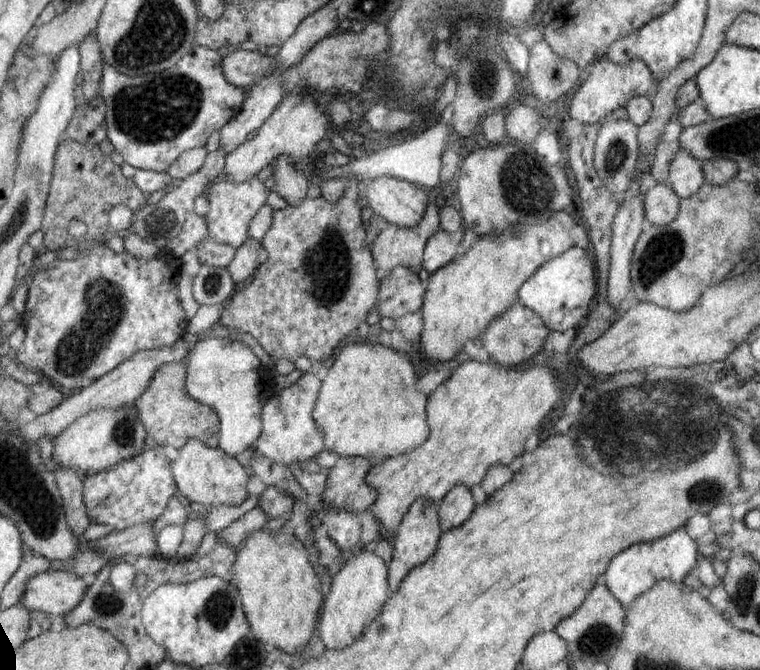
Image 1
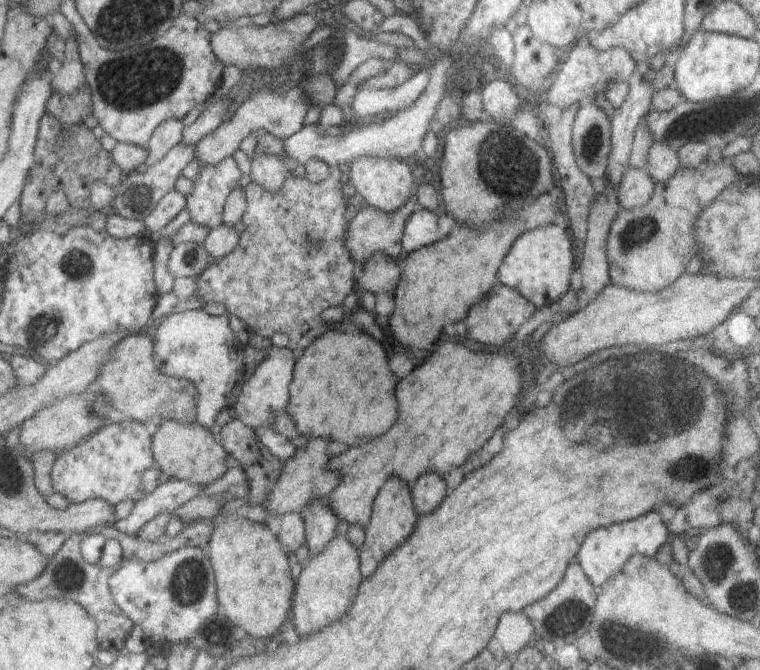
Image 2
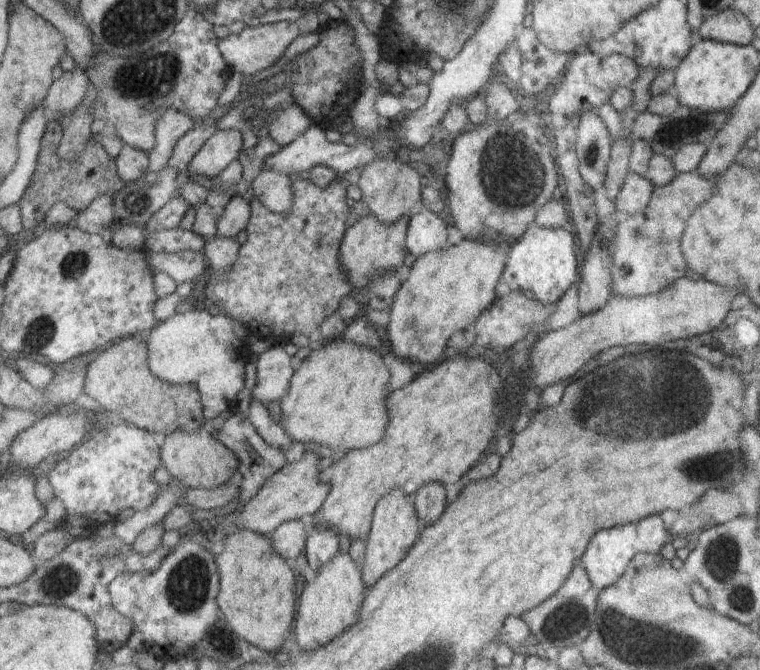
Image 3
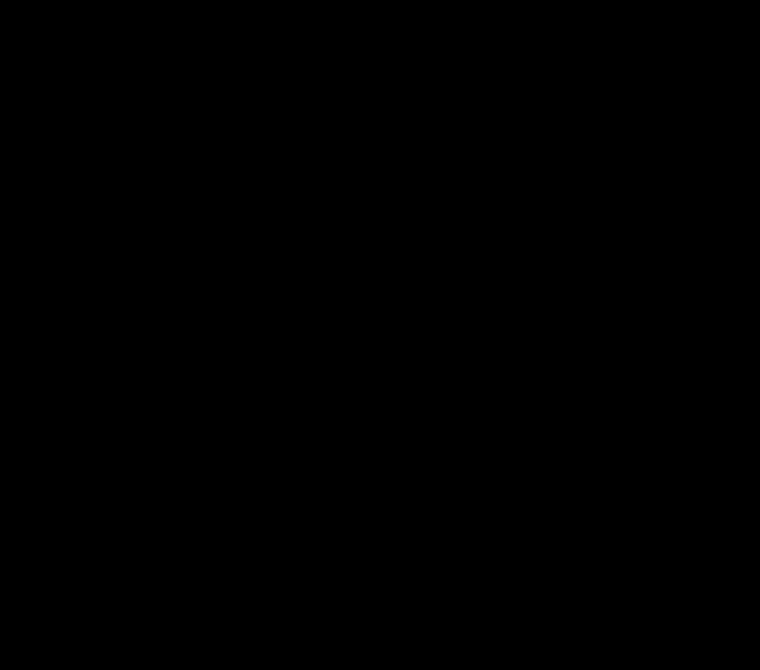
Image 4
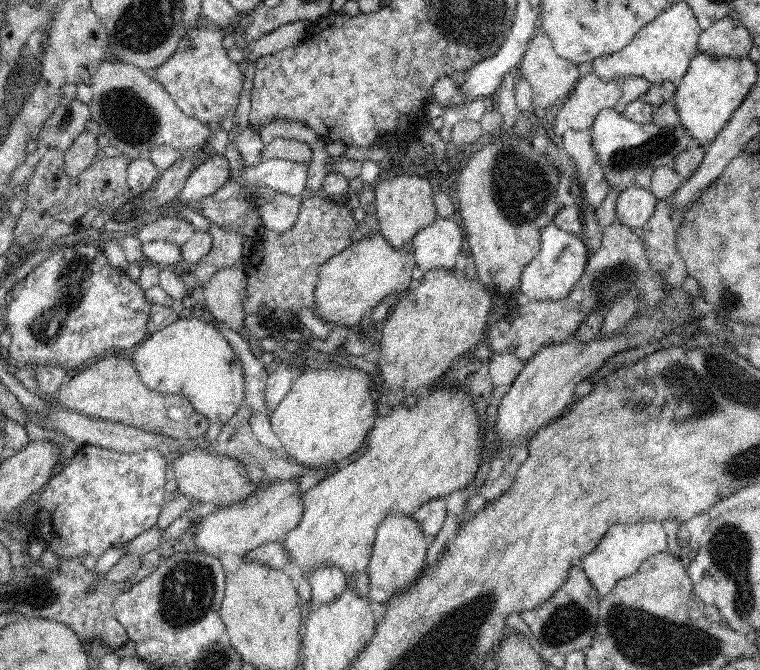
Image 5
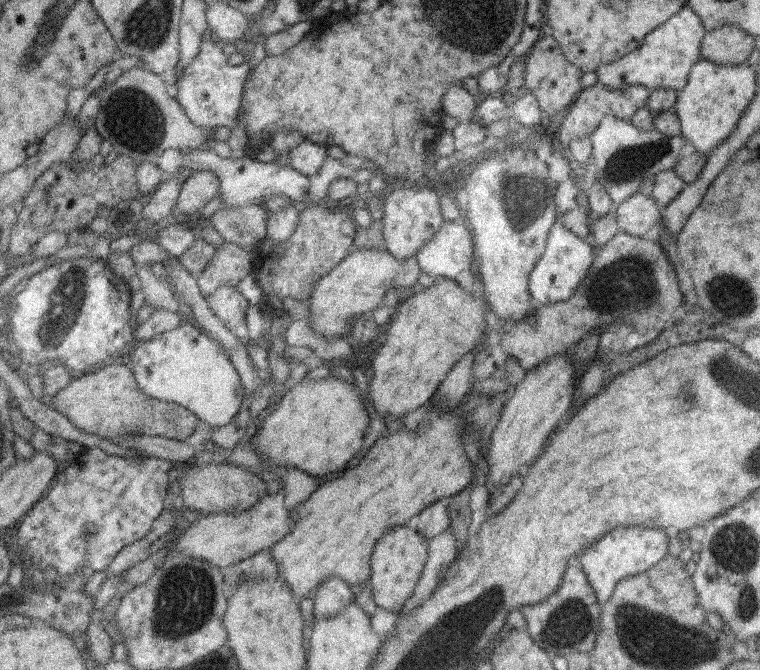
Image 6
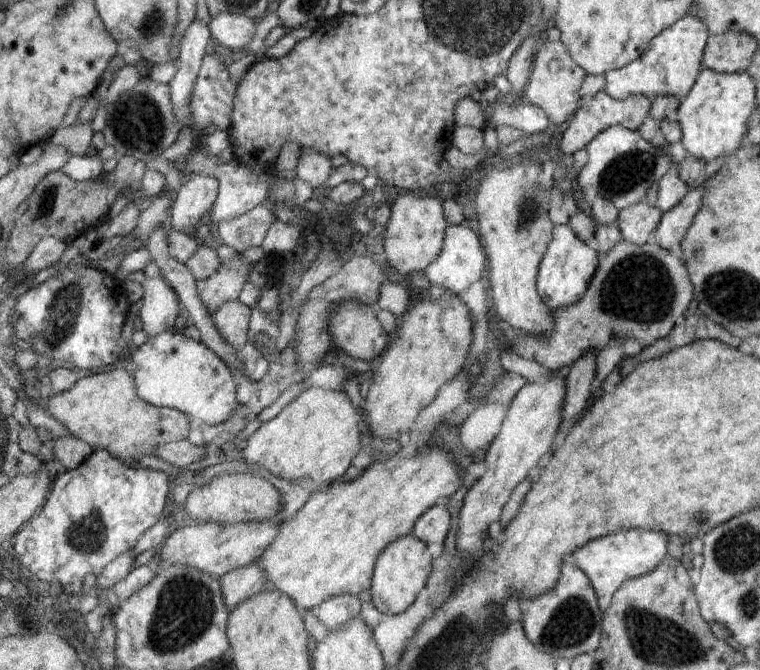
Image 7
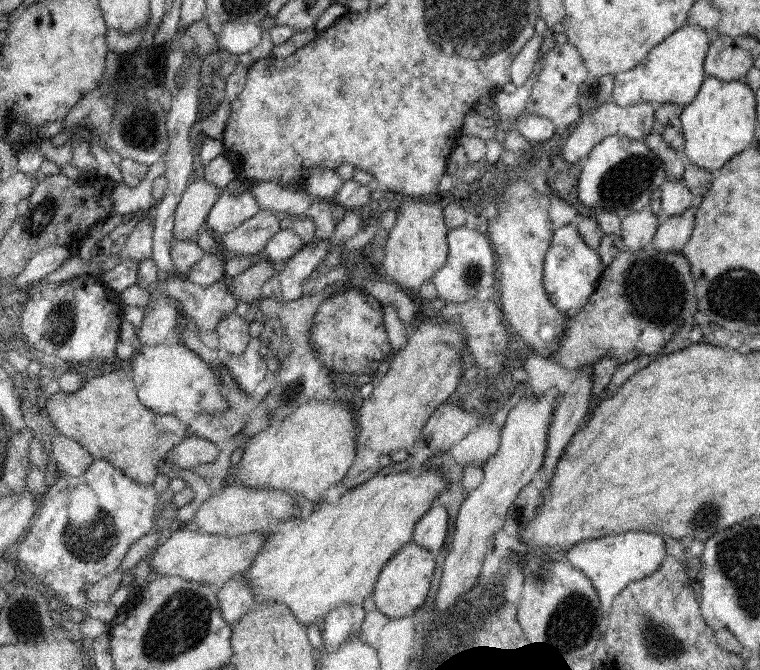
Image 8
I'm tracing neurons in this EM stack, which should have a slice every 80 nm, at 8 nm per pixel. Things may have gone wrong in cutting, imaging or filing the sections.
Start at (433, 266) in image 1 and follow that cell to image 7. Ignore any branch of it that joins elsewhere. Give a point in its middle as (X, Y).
(463, 262)

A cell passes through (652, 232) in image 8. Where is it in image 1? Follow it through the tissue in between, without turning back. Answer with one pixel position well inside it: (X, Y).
(662, 203)

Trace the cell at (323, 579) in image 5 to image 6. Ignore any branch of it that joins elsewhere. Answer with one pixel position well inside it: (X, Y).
(335, 595)

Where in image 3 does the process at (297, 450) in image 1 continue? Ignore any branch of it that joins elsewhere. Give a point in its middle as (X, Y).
(275, 366)

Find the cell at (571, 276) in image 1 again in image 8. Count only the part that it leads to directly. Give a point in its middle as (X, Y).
(572, 272)

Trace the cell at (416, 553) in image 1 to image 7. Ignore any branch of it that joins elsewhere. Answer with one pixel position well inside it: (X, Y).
(400, 575)

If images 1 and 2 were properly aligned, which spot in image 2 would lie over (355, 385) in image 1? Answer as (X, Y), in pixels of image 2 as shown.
(328, 358)

